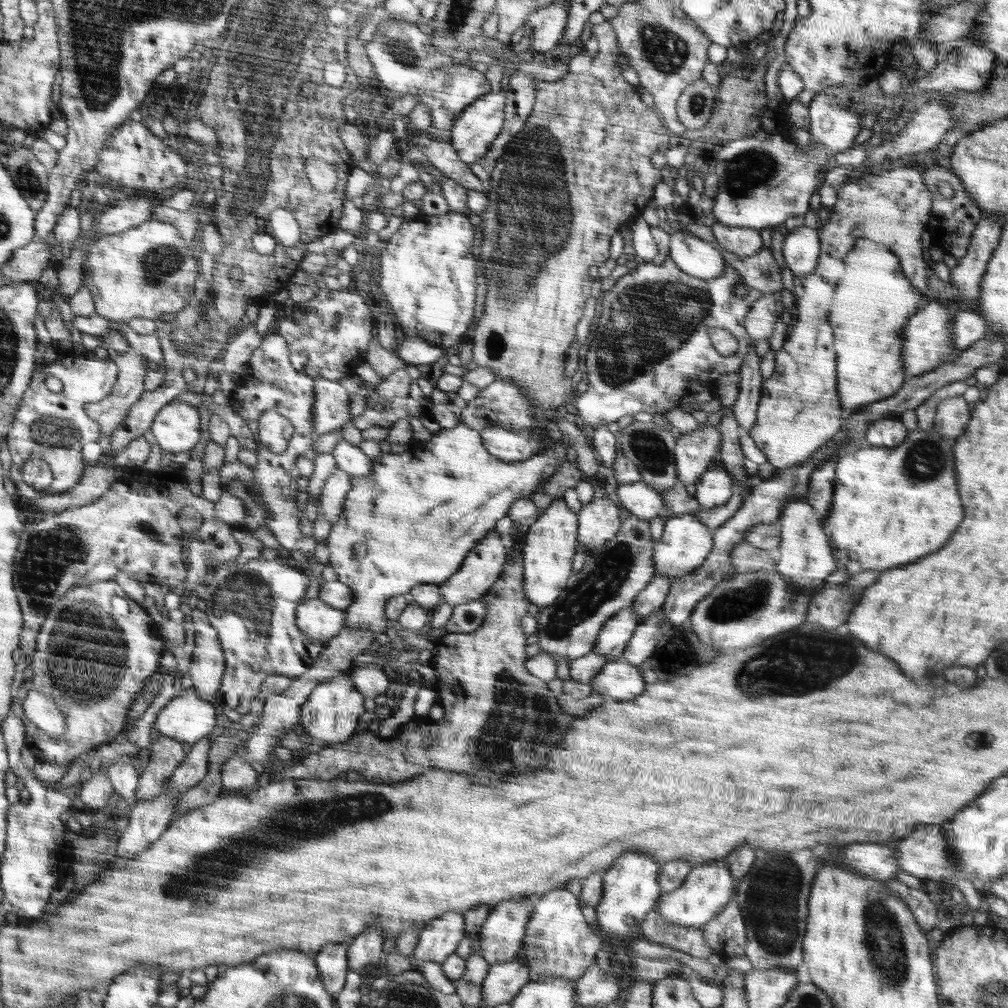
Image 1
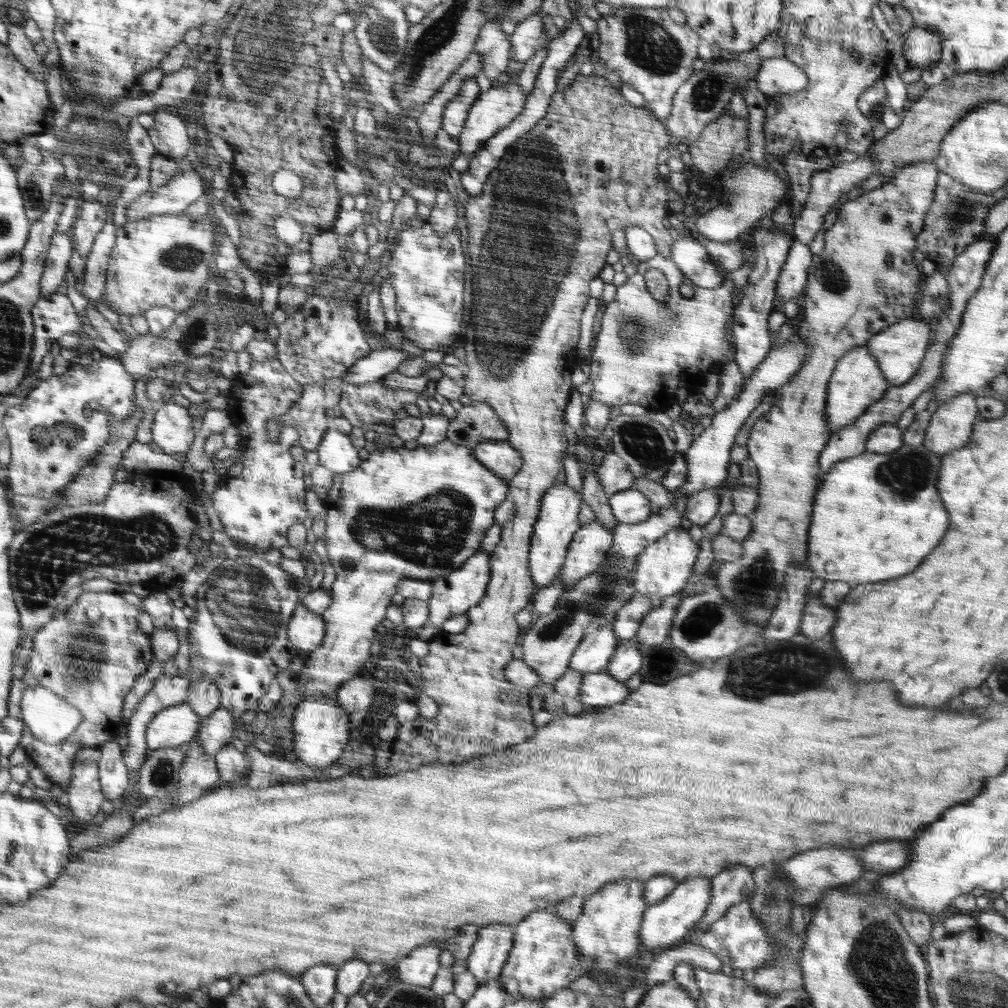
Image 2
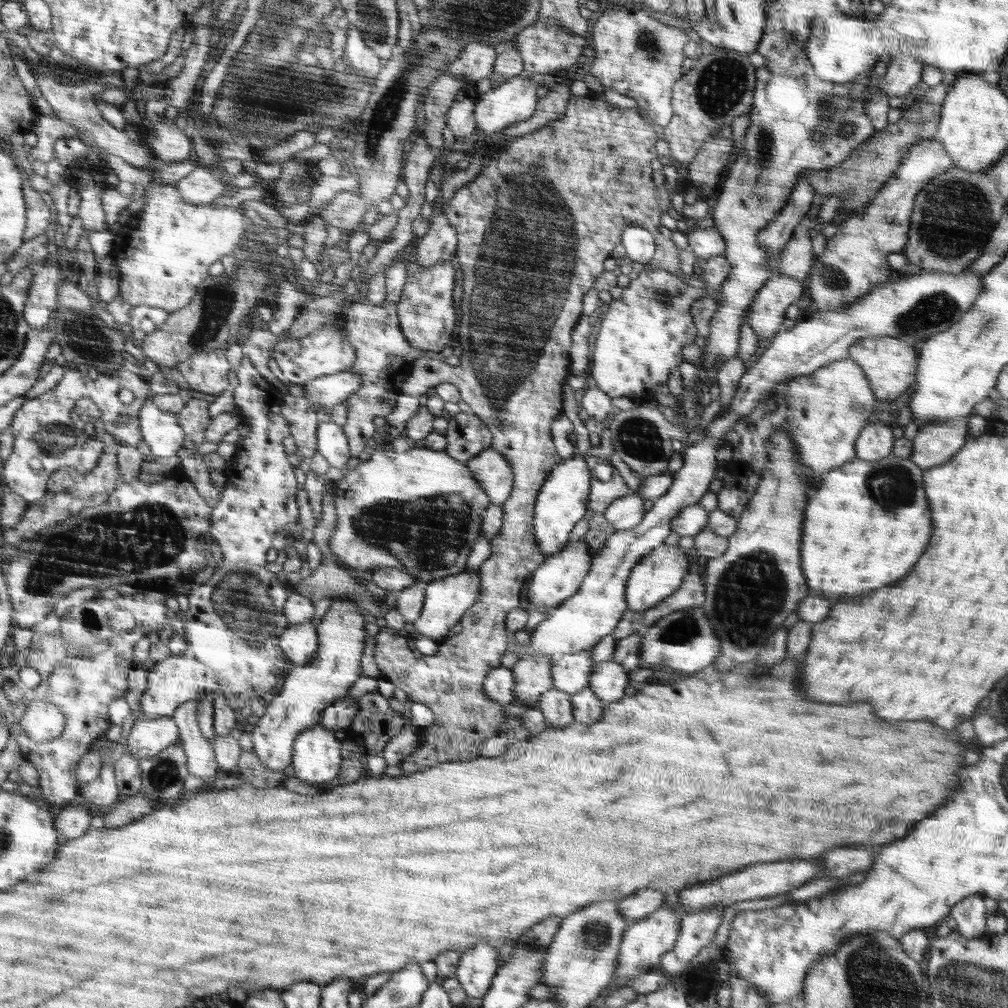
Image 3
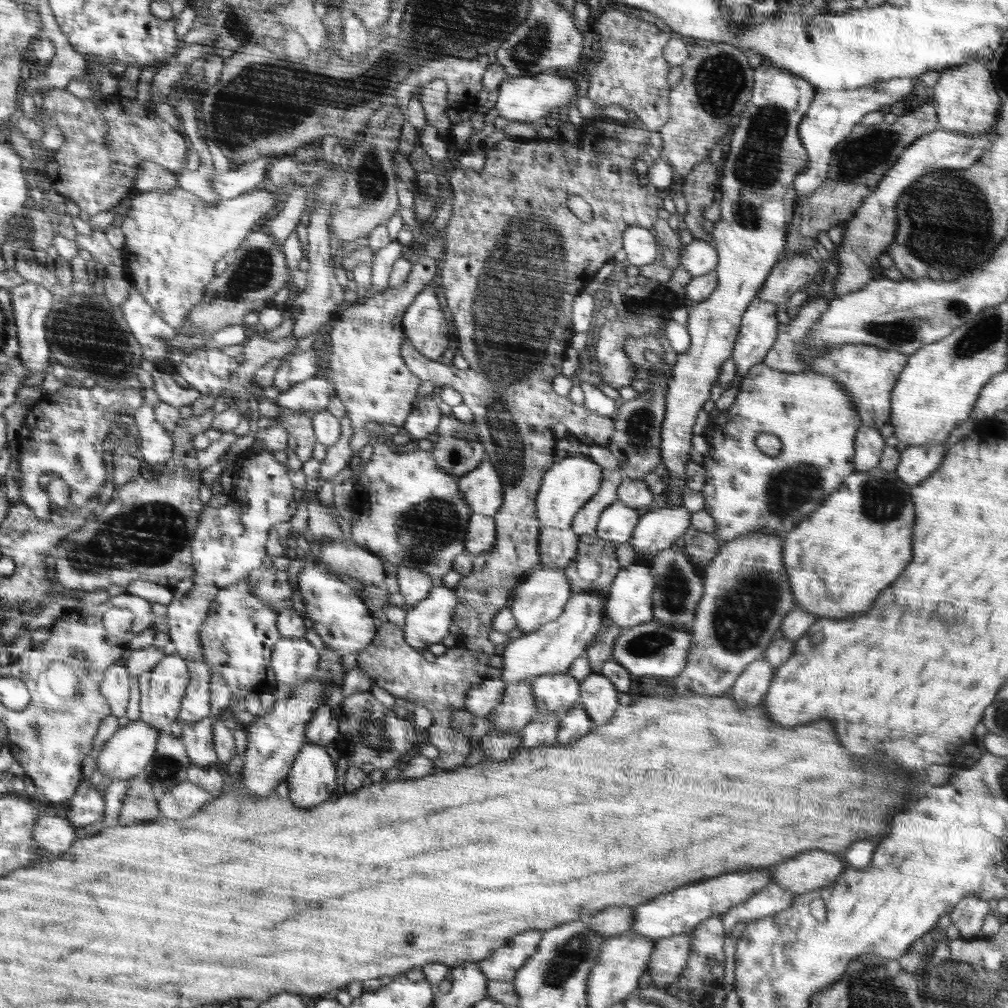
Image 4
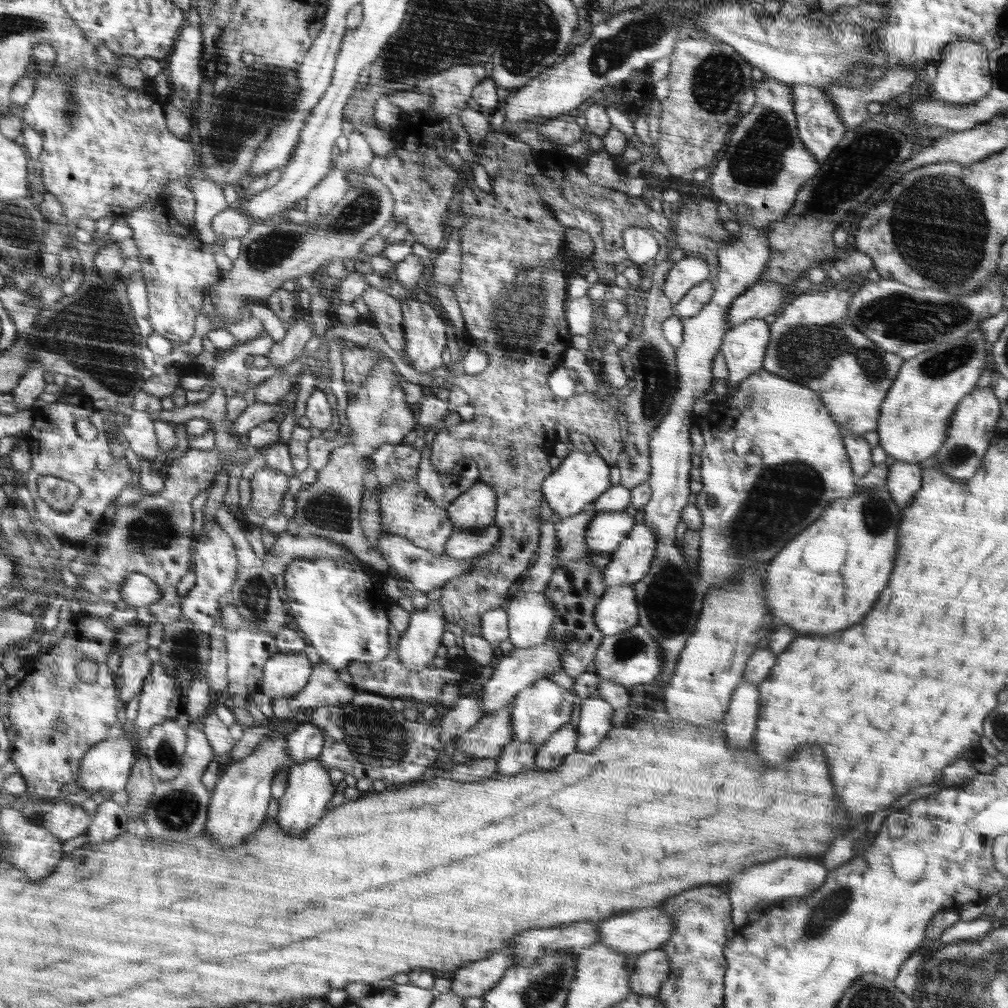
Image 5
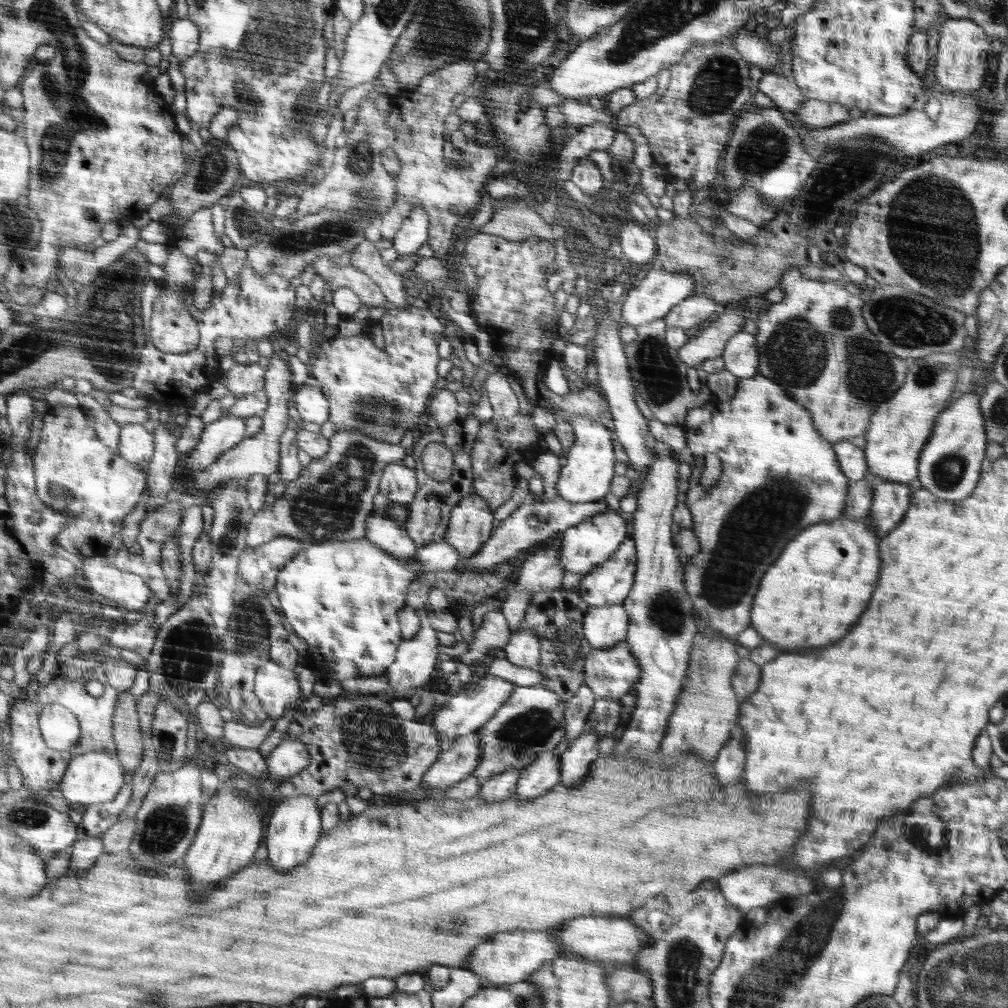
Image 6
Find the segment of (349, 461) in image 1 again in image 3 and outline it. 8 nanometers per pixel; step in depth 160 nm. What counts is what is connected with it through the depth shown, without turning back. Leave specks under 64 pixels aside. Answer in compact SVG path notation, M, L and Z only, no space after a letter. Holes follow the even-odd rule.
M320 422L317 428L317 451L326 458L330 466L340 469L350 459L347 436L335 422Z

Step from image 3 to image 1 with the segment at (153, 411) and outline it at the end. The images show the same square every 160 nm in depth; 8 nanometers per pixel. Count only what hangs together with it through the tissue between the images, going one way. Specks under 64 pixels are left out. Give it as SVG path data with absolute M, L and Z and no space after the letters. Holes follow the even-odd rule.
M174 400L163 406L151 424L160 448L170 452L190 452L205 432L195 406Z

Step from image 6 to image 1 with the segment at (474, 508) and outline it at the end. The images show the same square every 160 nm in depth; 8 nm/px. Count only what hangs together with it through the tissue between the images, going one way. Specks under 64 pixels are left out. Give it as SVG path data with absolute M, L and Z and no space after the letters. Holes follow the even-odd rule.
M487 425L481 439L492 456L506 462L522 462L538 450L538 443L531 442L528 430L512 432L501 426Z

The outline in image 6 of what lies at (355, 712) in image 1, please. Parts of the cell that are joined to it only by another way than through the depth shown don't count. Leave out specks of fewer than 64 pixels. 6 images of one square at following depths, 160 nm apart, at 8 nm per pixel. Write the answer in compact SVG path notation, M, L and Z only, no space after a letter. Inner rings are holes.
M291 796L277 800L273 804L266 832L266 848L270 864L278 874L288 872L311 858L320 839L320 810L311 796Z

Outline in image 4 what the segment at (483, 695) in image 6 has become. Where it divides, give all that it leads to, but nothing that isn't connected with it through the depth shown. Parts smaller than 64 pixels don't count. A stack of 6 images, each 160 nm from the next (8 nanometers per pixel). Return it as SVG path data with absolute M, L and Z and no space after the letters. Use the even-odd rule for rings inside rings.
M584 591L571 597L556 620L541 625L538 630L522 635L516 640L507 642L501 649L503 669L501 679L505 686L516 684L519 680L533 678L542 674L560 674L567 672L576 658L582 656L592 645L596 634L604 629L603 620L608 621L606 604L609 593L602 591Z

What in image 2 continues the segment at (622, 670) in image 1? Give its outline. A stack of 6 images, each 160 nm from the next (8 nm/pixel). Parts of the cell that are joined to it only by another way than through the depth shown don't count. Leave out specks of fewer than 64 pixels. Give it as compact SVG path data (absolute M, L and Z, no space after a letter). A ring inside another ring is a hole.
M605 670L585 674L579 688L578 698L584 712L619 704L628 698L630 690L626 682L614 680Z

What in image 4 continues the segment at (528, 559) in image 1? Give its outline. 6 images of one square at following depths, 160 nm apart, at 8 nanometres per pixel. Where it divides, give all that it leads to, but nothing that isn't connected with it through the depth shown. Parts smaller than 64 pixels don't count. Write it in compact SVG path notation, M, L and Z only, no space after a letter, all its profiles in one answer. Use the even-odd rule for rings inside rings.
M585 452L568 454L554 462L546 471L536 497L539 524L568 529L576 513L599 491L602 477L601 466Z

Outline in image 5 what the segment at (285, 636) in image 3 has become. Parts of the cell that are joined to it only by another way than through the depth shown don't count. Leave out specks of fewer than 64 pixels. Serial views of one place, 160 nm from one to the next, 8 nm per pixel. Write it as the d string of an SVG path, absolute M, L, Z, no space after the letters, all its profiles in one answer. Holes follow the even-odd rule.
M303 651L277 653L264 663L261 693L268 699L288 700L306 686L310 672L312 666Z

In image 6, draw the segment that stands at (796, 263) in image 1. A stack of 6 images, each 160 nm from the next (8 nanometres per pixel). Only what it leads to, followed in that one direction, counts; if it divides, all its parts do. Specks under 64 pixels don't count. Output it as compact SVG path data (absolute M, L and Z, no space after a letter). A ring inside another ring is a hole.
M744 330L738 331L725 344L721 354L725 370L738 378L750 378L758 371L758 348L755 334Z

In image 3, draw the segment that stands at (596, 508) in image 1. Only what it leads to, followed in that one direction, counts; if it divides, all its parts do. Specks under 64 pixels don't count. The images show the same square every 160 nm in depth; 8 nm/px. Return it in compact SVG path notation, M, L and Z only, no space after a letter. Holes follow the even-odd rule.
M583 540L567 544L560 552L546 557L545 562L532 574L526 586L524 610L531 608L550 612L562 605L564 600L571 598L580 589L584 578L591 570L593 558Z

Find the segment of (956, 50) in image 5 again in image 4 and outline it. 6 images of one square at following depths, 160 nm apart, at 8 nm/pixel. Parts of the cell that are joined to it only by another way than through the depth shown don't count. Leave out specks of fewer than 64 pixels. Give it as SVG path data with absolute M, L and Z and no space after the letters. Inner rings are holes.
M970 59L963 65L940 71L939 80L933 91L937 122L944 130L972 137L997 132L1002 101L996 93L992 73L986 62Z

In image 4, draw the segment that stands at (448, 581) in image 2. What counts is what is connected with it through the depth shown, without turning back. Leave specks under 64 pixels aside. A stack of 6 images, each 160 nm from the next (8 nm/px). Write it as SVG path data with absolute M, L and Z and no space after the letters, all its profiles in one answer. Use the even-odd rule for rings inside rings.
M440 584L433 587L424 600L420 600L416 606L407 609L403 636L408 647L414 651L423 652L430 648L430 645L441 643L449 635L450 626L454 623L456 604L458 604L456 590Z

